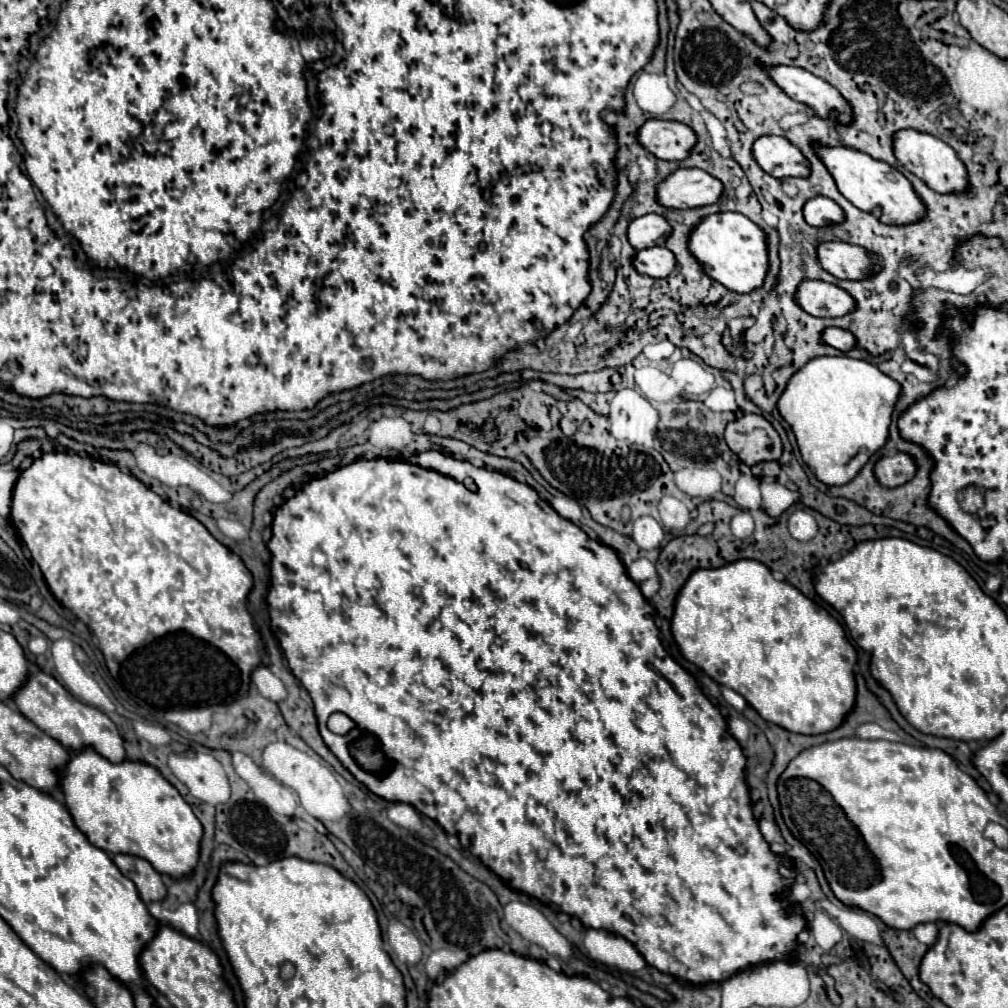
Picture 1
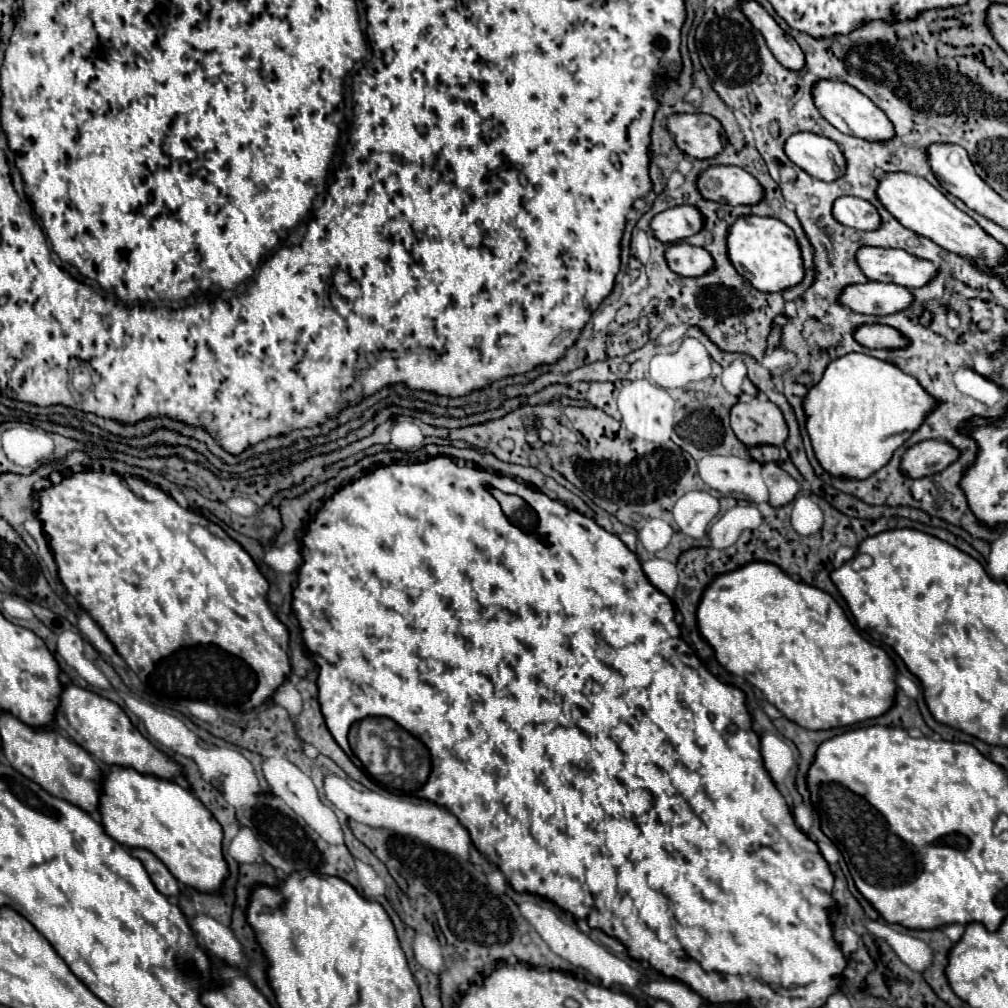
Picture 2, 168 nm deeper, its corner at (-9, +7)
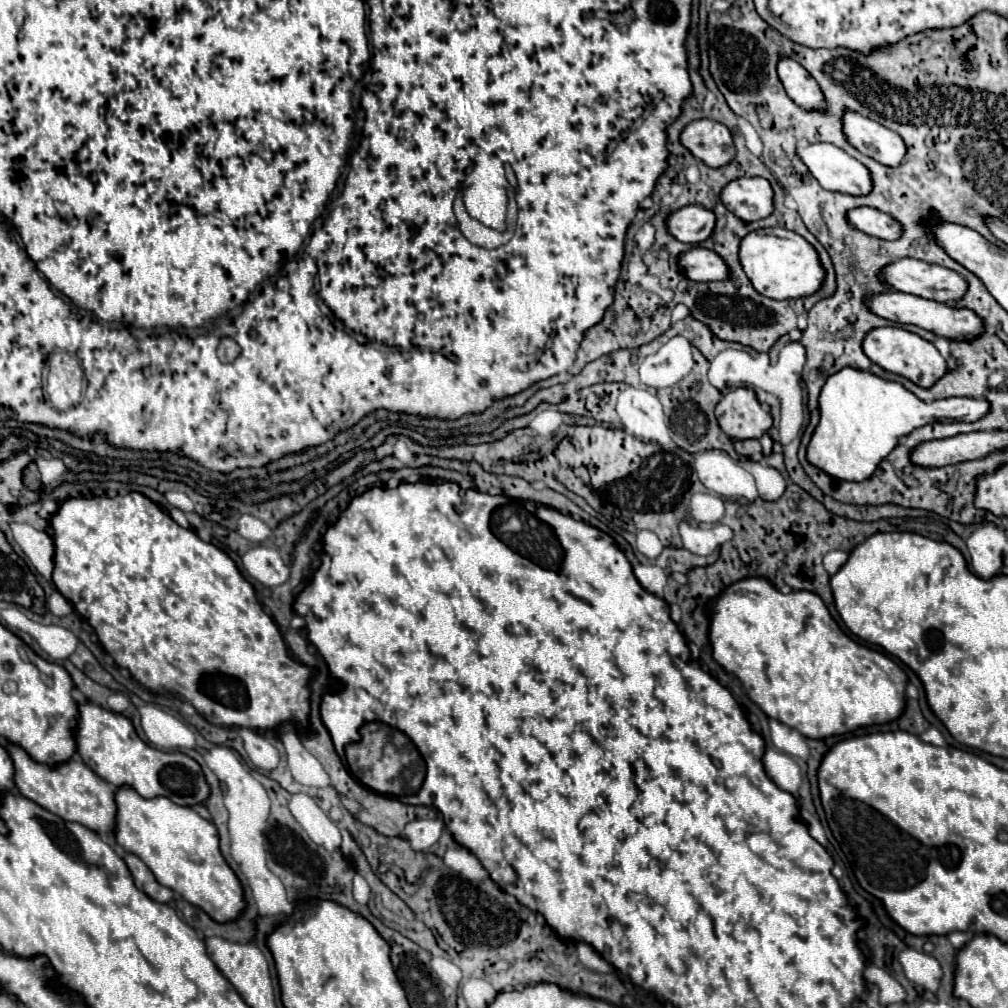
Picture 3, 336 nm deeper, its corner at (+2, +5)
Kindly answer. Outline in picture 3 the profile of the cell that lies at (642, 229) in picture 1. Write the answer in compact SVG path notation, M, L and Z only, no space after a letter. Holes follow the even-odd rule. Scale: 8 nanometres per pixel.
M686 205L666 219L668 233L682 243L700 243L710 237L714 229L714 213L698 205Z

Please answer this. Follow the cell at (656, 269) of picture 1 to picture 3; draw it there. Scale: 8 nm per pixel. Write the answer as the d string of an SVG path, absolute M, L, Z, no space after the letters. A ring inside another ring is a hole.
M696 247L678 255L678 269L692 281L722 281L728 271L726 263L714 255L714 251Z

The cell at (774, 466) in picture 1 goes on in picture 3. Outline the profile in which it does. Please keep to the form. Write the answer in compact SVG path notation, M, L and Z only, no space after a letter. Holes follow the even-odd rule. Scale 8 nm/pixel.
M746 439L746 441L734 441L734 449L738 455L746 455L746 457L752 457L752 455L760 455L762 453L762 447L756 439Z

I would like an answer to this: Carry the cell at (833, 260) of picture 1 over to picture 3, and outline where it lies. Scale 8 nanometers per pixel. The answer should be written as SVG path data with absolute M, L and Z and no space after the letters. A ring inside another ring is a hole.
M918 259L892 261L892 263L888 263L886 267L880 269L878 277L880 277L882 283L890 285L894 291L918 295L918 297L924 297L924 299L934 299L934 301L940 301L940 303L954 303L966 293L966 281L956 271L950 271L950 269L934 265L934 263L918 261Z

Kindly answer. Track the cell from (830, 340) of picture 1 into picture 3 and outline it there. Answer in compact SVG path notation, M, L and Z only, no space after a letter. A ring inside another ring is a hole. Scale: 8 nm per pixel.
M878 327L878 329L872 329L862 341L862 349L874 363L884 367L886 371L902 375L902 377L914 381L920 387L934 385L948 371L946 359L940 355L940 351L930 341L926 341L926 339L906 331L902 327Z

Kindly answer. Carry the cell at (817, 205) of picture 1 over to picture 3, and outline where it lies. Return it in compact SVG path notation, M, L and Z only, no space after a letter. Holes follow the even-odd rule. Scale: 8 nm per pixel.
M854 207L846 213L846 219L858 231L880 237L880 239L898 239L898 223L890 215L872 209L872 207Z

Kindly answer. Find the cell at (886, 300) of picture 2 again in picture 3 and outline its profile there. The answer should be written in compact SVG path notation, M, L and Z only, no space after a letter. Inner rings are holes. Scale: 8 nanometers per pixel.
M882 291L882 293L872 293L866 297L866 307L888 321L896 321L900 325L904 323L912 323L918 325L922 329L934 331L940 337L946 339L974 339L976 335L982 333L982 321L978 319L978 315L974 315L972 311L966 309L954 309L946 303L938 303L938 301L930 301L930 299L922 299L916 295L906 295L900 291Z

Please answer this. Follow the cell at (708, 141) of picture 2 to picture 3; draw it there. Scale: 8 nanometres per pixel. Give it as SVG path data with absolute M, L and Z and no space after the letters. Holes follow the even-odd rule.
M712 119L690 121L680 133L680 143L708 167L722 167L734 157L732 133Z

